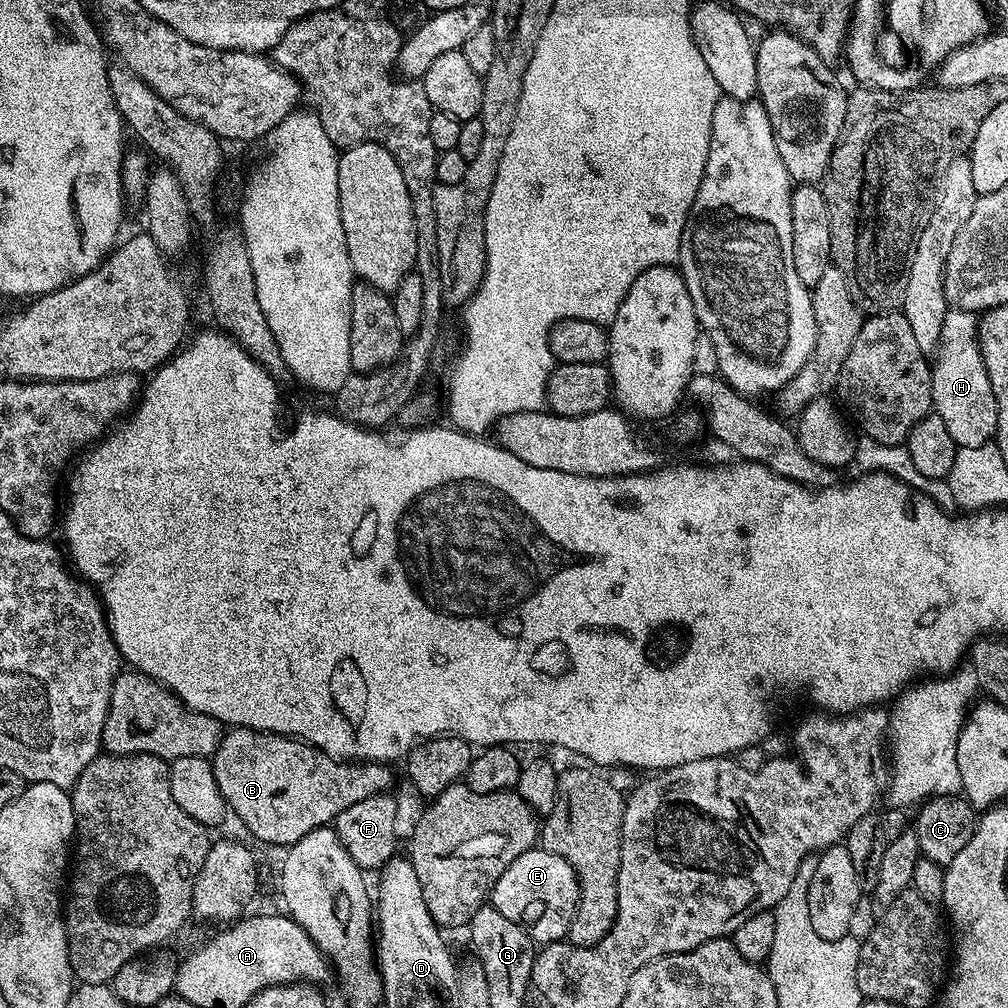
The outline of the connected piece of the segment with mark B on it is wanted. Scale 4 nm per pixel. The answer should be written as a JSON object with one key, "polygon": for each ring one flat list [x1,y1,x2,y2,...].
{"polygon":[[237,728,225,731,216,753,210,757,214,778,218,778,218,790,228,803,231,815,244,823,244,828,256,840,264,844,287,846,298,842,310,830,331,825,342,810,362,802,362,798,387,793,392,784,391,767,371,762,345,762,327,756,312,744,280,736,277,732,259,732,253,728]]}

